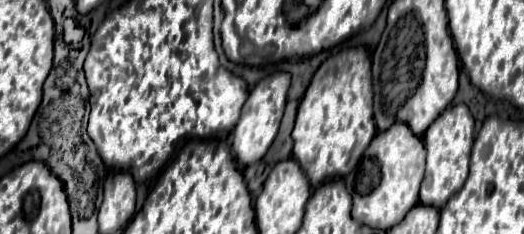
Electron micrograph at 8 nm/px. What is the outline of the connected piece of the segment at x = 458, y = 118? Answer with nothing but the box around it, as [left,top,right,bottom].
[421,104,475,208]

